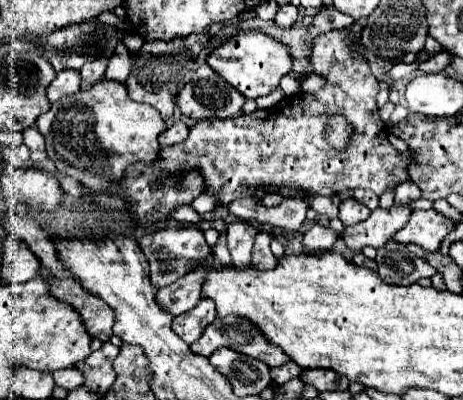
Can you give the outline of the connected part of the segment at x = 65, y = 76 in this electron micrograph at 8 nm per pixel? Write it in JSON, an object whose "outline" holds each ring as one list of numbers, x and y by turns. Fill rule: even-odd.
{"outline":[[65,69,59,71,57,77,51,81,51,85,47,87,47,99,55,103,59,97,77,93,79,89,81,89,81,73,75,69]]}

